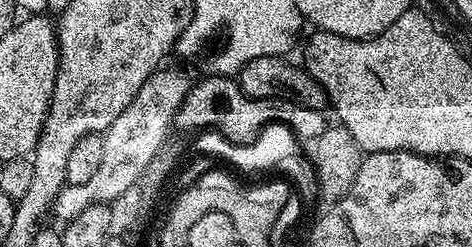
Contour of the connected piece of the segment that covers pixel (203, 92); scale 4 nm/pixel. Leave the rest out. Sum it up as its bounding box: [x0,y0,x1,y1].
[174,73,272,143]

